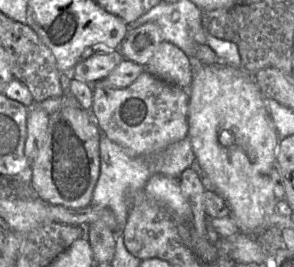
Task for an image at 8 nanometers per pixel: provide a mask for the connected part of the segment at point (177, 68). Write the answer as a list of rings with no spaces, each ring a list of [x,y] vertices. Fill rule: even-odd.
[[[166,40],[158,45],[145,69],[150,74],[183,89],[189,88],[194,75],[187,55]]]

